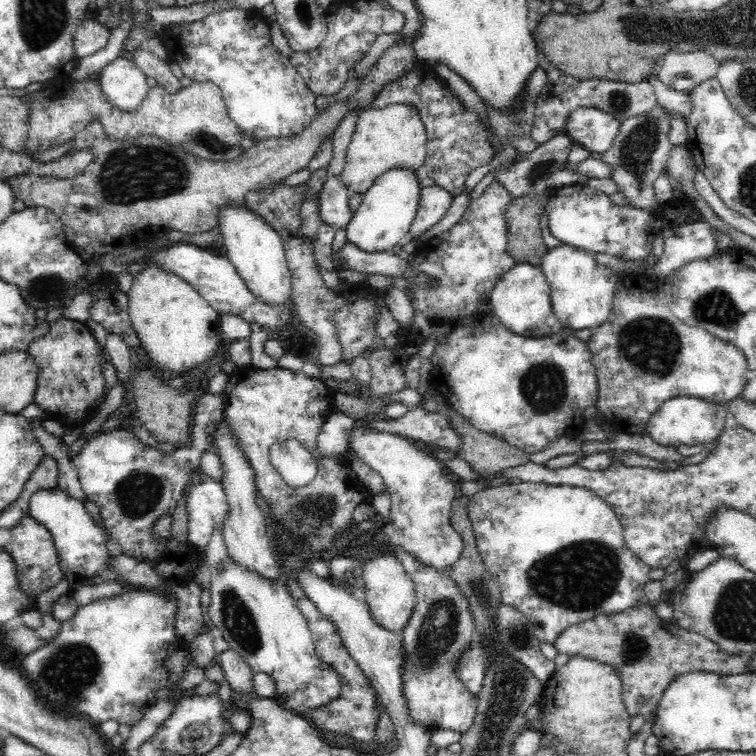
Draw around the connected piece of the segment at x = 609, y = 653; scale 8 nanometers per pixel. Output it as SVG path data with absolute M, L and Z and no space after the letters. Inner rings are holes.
M642 602L625 611L598 613L594 619L574 624L566 628L552 646L558 655L588 657L614 666L625 686L622 701L625 702L627 712L632 717L641 714L646 722L657 712L663 693L676 676L694 670L726 675L742 674L751 672L750 662L753 659L746 654L722 651L710 638L660 619L650 605Z

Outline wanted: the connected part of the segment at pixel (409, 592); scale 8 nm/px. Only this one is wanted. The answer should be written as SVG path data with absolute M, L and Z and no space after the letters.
M388 552L367 560L361 567L361 579L364 583L364 601L370 609L372 619L386 630L392 632L404 630L414 612L417 594L414 581L398 559Z

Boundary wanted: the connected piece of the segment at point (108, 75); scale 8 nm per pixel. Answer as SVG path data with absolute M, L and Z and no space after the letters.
M118 57L96 76L104 96L114 106L134 112L146 98L150 86L145 72L133 60Z

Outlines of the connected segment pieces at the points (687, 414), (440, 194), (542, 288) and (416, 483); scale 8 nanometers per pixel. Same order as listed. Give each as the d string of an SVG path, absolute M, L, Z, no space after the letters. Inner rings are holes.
M674 396L662 402L644 431L656 444L674 448L674 444L709 444L720 436L727 425L729 414L725 404L714 404L694 396Z
M440 186L421 188L421 200L414 223L411 224L408 235L418 238L426 230L440 222L446 215L453 200L450 192Z
M515 264L509 272L503 274L502 279L490 292L492 314L512 332L528 337L545 337L561 331L565 326L558 321L552 310L550 298L551 287L546 281L541 267L528 264Z
M357 424L347 439L349 450L384 479L392 500L392 524L388 524L390 528L384 527L388 540L426 566L446 572L460 558L464 547L461 533L448 522L460 480L452 480L438 459L430 458L425 450L420 452L418 443L412 439L369 429L364 424Z

